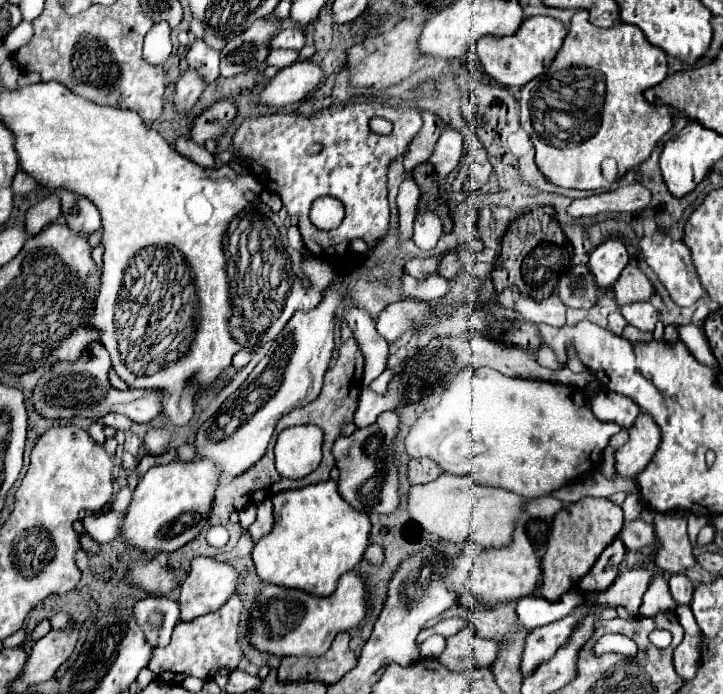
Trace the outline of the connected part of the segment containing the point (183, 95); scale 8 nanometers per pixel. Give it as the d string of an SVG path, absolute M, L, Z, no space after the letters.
M188 67L176 83L176 107L180 111L188 111L198 101L204 87L206 87L204 77L200 77L200 73L196 73L196 69Z

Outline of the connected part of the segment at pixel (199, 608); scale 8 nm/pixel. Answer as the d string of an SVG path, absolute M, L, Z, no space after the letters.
M194 557L186 581L180 585L180 599L178 599L180 619L192 621L200 615L220 609L236 593L236 583L238 583L238 571L232 565L220 563L214 557Z

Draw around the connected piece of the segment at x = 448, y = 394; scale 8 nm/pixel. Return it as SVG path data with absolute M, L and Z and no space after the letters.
M480 367L460 371L442 391L440 403L420 415L406 437L406 453L410 457L426 455L446 473L470 475L480 485L500 487L526 499L536 499L588 471L594 471L600 465L608 441L618 433L620 425L614 421L600 421L580 389L560 383L512 379L494 369Z

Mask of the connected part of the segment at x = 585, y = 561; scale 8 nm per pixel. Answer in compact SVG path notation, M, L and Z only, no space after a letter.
M584 497L576 503L566 505L554 517L548 549L546 555L542 557L542 575L544 575L542 597L546 597L548 601L558 601L568 589L578 585L580 577L584 577L590 571L600 553L616 539L622 525L624 525L622 507L606 497Z

